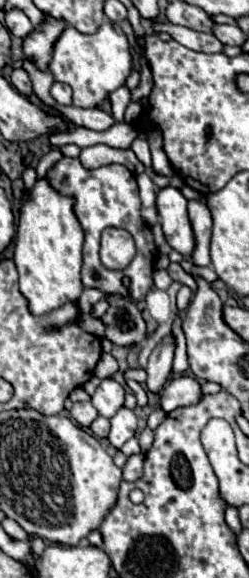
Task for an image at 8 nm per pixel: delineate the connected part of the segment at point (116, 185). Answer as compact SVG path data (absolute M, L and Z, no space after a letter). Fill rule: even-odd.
M63 157L53 169L47 173L49 183L61 193L75 197L75 215L85 231L85 245L83 245L83 285L85 287L97 287L107 293L121 293L129 295L135 301L143 301L145 295L153 289L153 259L155 259L155 241L151 229L141 221L139 215L139 191L137 191L137 181L135 175L123 167L123 165L105 165L93 171L87 171L81 167L79 159ZM105 227L121 227L127 229L135 243L137 243L137 257L125 267L121 273L109 273L103 269L99 261L99 237ZM123 277L129 277L129 287L123 285Z

